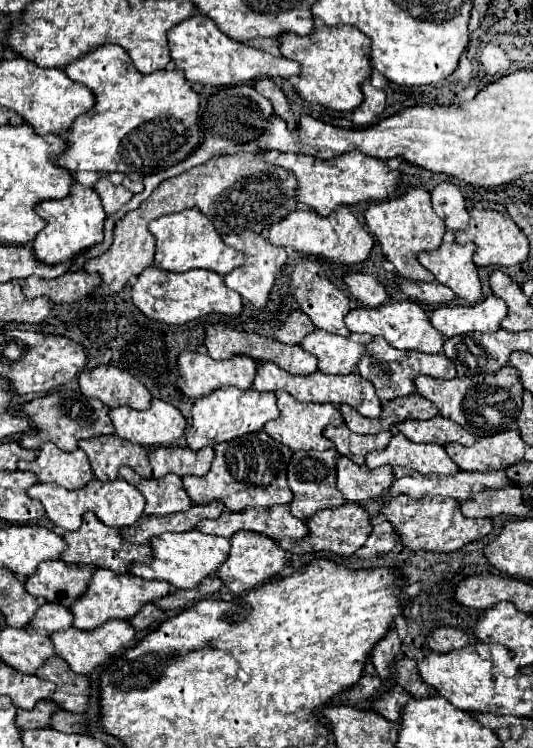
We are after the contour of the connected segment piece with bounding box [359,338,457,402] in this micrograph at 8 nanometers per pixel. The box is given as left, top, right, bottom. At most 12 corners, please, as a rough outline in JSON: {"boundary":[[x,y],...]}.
{"boundary":[[367,346],[359,374],[381,402],[413,394],[415,378],[453,380],[445,354]]}

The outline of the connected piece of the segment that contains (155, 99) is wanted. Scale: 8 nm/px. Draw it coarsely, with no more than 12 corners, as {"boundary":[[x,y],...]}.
{"boundary":[[121,46],[65,66],[91,88],[59,166],[145,178],[201,146],[179,70]]}

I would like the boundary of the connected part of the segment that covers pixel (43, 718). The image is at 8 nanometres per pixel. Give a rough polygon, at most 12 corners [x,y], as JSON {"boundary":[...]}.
{"boundary":[[51,700],[39,702],[33,710],[19,710],[21,730],[47,728],[61,708]]}

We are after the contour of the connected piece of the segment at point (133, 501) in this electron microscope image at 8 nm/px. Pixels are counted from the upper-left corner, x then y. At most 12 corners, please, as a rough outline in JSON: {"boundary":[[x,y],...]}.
{"boundary":[[121,478],[67,490],[39,482],[29,498],[71,532],[87,510],[125,528],[145,510],[143,494]]}

